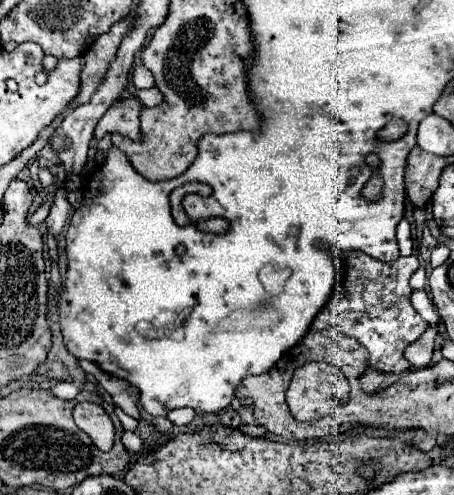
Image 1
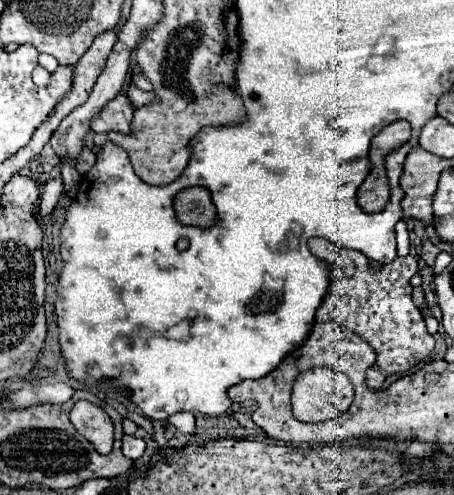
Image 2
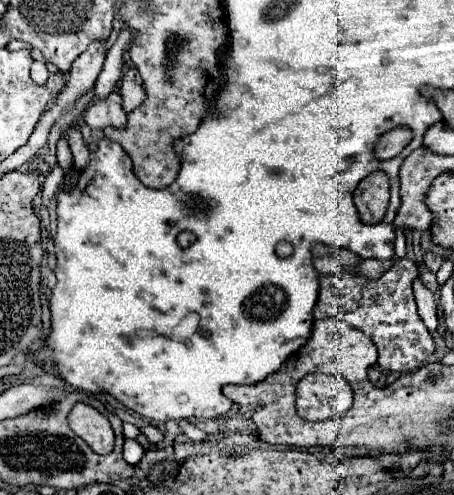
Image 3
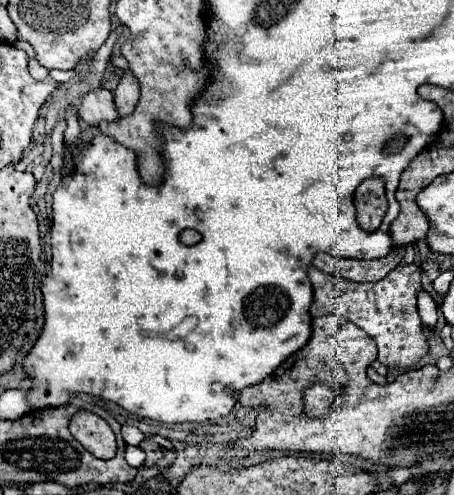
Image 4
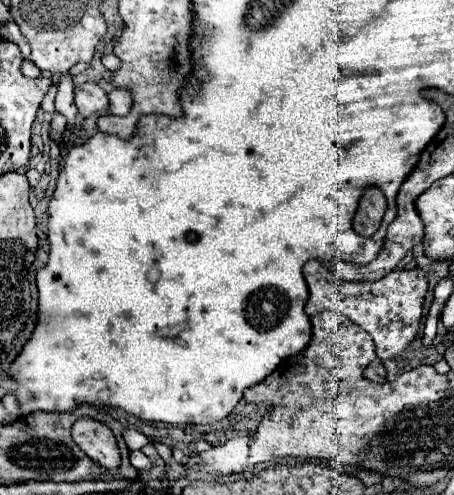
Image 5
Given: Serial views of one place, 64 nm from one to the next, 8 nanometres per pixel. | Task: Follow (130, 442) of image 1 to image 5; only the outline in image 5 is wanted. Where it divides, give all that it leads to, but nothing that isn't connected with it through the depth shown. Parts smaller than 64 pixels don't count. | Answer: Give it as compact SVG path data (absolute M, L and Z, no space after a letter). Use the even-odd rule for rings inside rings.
M136 450L136 452L132 452L130 454L130 462L134 464L134 468L138 468L140 472L142 470L150 470L152 468L152 464L150 464L150 460L144 456L144 452L140 452L140 450Z

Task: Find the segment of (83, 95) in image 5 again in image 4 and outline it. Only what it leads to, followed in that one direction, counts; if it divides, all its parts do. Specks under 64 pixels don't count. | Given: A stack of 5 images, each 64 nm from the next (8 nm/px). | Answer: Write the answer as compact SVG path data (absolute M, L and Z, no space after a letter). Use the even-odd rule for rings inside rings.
M96 88L88 94L84 94L78 114L90 126L98 126L102 120L112 122L112 120L120 118L116 112L116 106L114 106L114 96L106 88Z

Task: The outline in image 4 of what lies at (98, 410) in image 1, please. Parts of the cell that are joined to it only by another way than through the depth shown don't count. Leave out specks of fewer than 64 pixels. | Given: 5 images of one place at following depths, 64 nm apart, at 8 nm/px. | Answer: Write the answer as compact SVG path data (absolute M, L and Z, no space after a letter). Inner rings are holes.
M80 410L70 422L70 432L92 456L100 460L116 456L114 432L106 420L100 420L100 416Z

